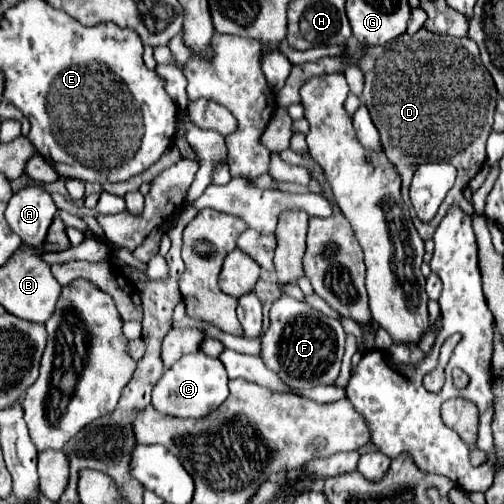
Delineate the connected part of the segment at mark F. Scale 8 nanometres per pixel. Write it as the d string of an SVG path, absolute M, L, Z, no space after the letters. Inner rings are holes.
M282 295L270 309L270 327L262 335L262 361L268 369L272 369L284 383L290 387L316 387L320 383L334 383L340 373L340 361L344 355L344 329L336 319L326 317L318 309L310 307L306 301L298 301L294 297Z

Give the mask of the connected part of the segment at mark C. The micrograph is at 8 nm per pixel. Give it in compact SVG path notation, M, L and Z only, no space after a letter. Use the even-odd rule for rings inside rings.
M202 351L184 355L170 369L164 371L152 391L152 407L172 417L206 417L218 409L228 397L228 375L220 359L208 357Z

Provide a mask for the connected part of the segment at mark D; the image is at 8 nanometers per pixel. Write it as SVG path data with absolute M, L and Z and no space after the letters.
M424 27L414 35L400 35L392 39L384 47L368 47L366 51L366 63L358 65L366 75L366 89L368 89L368 111L372 115L372 121L376 129L380 131L380 143L384 147L384 153L388 159L396 165L400 177L402 177L402 197L404 203L409 204L408 191L410 181L418 165L422 163L450 163L458 169L458 177L454 187L448 191L448 197L442 201L438 213L432 221L424 223L420 219L414 219L414 225L424 241L432 239L436 225L440 223L442 215L448 211L448 205L456 201L468 215L474 213L472 203L464 197L464 189L474 179L474 175L480 171L482 163L486 161L486 139L492 131L494 121L494 109L496 109L496 87L482 65L480 57L476 57L476 43L468 37L454 39L450 35L434 35L428 33Z

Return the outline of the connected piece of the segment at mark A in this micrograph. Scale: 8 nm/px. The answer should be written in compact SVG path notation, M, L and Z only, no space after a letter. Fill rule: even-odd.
M28 185L12 195L6 221L14 233L20 235L24 245L38 249L48 233L48 227L56 215L56 205L50 193L40 185Z

